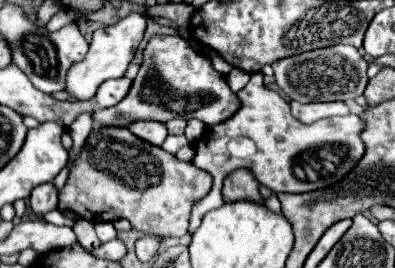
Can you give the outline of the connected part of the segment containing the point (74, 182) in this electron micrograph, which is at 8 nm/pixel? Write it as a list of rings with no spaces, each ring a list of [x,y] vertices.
[[[94,122],[66,186],[60,190],[58,210],[72,212],[92,222],[114,222],[126,218],[144,234],[184,236],[188,232],[190,208],[210,192],[212,176],[192,162],[182,162],[160,146],[136,138],[128,128],[100,126]]]

